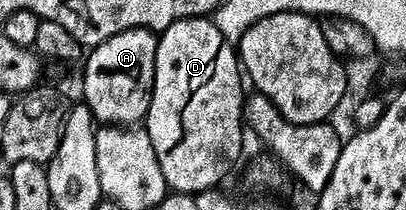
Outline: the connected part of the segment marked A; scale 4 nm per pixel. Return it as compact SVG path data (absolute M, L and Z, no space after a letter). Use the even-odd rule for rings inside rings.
M126 29L93 47L85 55L86 67L82 70L82 94L86 97L83 98L85 106L94 113L95 123L108 126L138 126L145 119L152 100L157 47L158 37L155 31Z

